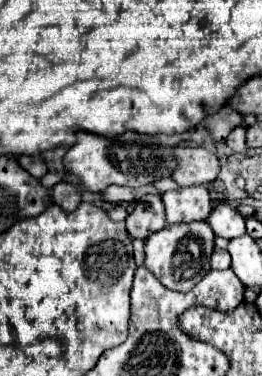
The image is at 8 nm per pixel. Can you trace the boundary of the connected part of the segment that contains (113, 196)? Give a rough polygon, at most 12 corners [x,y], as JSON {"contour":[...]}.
{"contour":[[110,187],[102,195],[110,203],[132,203],[134,189]]}

